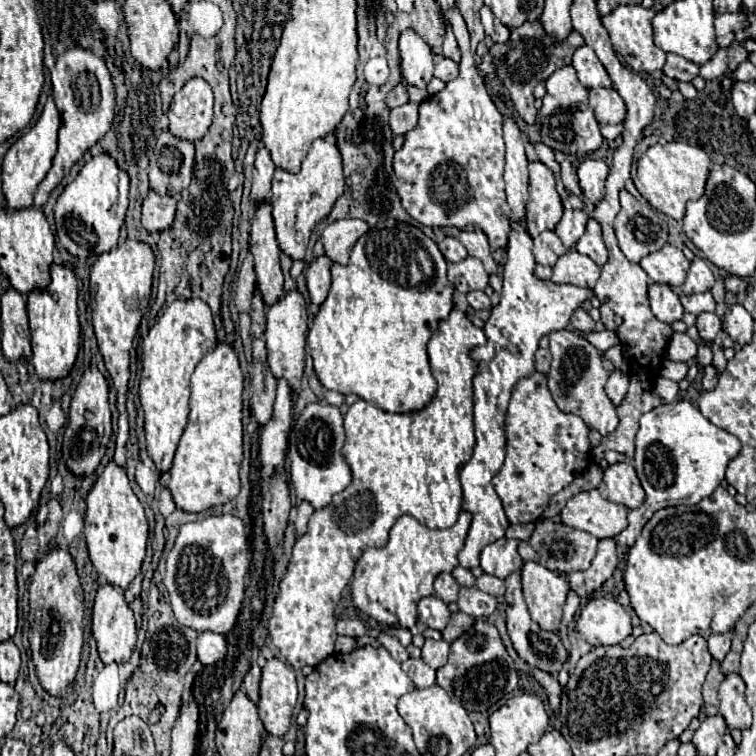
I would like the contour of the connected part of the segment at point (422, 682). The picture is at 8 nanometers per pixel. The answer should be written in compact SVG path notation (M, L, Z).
M421 658L419 660L409 660L409 670L407 676L413 680L417 688L429 688L435 684L435 670L429 668Z

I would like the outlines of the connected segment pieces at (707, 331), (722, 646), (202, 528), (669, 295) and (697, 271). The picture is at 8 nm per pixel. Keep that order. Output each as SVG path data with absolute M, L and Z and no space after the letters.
M703 312L703 314L699 314L697 316L697 330L699 330L699 336L703 338L703 340L709 340L709 342L713 342L715 338L717 338L717 334L721 332L721 318L713 312L713 314L709 314L709 312Z
M733 630L729 632L721 632L721 634L711 634L709 636L709 652L715 660L723 660L725 654L729 652L731 648L731 638L733 638Z
M219 514L209 516L205 520L187 522L179 528L175 546L171 548L167 556L167 572L163 578L163 584L167 586L171 608L175 612L175 618L197 632L211 630L217 634L227 634L237 620L237 614L241 610L243 594L245 594L245 574L249 568L249 550L247 550L247 538L243 522L233 514Z
M665 284L649 286L649 302L651 302L653 314L665 324L673 324L683 318L683 306L679 302L677 292Z
M695 258L691 262L691 268L687 272L687 280L685 284L681 286L681 292L683 294L695 294L695 292L707 292L711 290L715 284L715 276L713 272L709 270L707 262L701 260L701 258Z

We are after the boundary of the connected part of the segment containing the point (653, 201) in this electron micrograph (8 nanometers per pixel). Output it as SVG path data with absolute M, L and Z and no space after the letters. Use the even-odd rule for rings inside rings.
M673 140L667 142L665 146L647 148L647 152L637 162L635 186L639 194L659 212L675 220L681 220L685 216L687 200L697 200L703 196L709 172L711 172L711 158L703 148Z

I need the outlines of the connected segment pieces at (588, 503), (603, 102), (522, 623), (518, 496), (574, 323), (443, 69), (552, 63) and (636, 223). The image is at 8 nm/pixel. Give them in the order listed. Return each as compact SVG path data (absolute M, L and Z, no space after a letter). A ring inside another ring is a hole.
M589 490L567 500L561 520L597 538L617 538L627 528L627 508L605 500L599 490Z
M591 88L589 106L593 106L593 112L595 112L595 118L599 124L621 124L625 118L625 102L613 88Z
M513 572L507 580L505 580L505 586L507 586L507 592L505 592L505 600L507 600L507 632L509 632L509 638L517 650L517 654L529 662L531 666L537 666L545 672L559 672L567 660L567 654L565 654L565 648L559 640L559 636L555 632L545 632L541 630L529 616L527 612L527 606L525 606L525 600L523 600L523 592L521 592L521 572Z
M535 372L523 378L511 396L507 408L507 458L499 474L493 478L495 492L499 494L509 524L537 522L547 508L553 494L569 486L579 474L587 470L589 464L589 428L581 418L571 414L561 414L547 390L547 378ZM563 434L563 440L559 438ZM543 440L543 454L541 454Z
M579 308L579 310L575 310L575 314L571 318L571 328L581 330L581 332L593 332L595 330L595 320L583 308Z
M439 58L437 64L435 64L435 78L443 80L443 82L449 82L449 80L453 80L457 76L457 70L459 70L459 66L453 60Z
M525 22L525 26L519 26L517 30L511 30L511 38L505 44L491 44L493 50L493 58L497 62L497 72L505 84L505 88L509 90L511 102L515 106L515 110L519 112L519 116L527 122L527 124L535 124L537 122L537 110L533 106L533 88L539 82L545 82L555 70L559 70L563 64L571 64L571 56L573 50L577 50L579 46L583 46L583 38L573 30L569 34L569 38L561 44L561 46L553 46L553 40L541 30L539 22Z
M621 190L621 210L615 218L615 234L629 262L661 250L667 244L667 222L643 200Z

